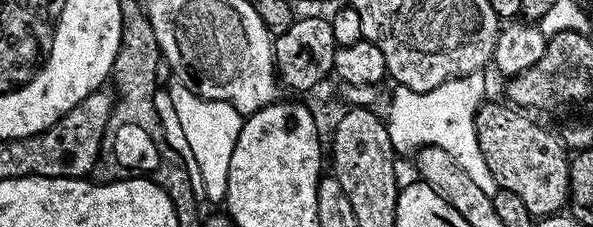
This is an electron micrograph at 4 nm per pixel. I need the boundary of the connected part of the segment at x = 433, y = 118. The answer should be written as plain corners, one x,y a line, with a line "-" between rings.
482,70
472,71
468,75
448,80
429,92
415,92
409,88
393,87
386,123
395,153
415,154
422,148
441,148
462,166
481,191
485,191
487,196
492,197
499,188
478,147
474,117
474,110
479,108
487,97
485,74
486,72

